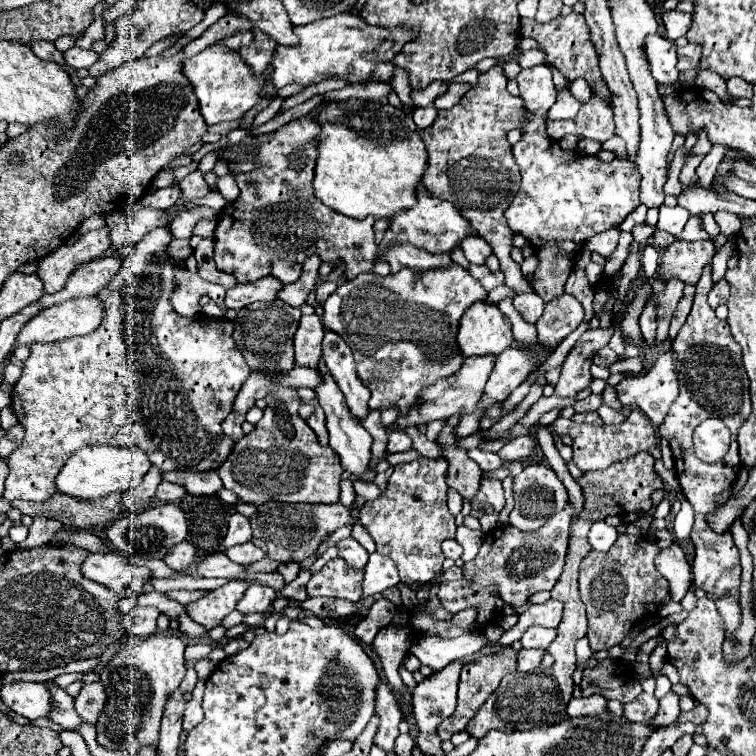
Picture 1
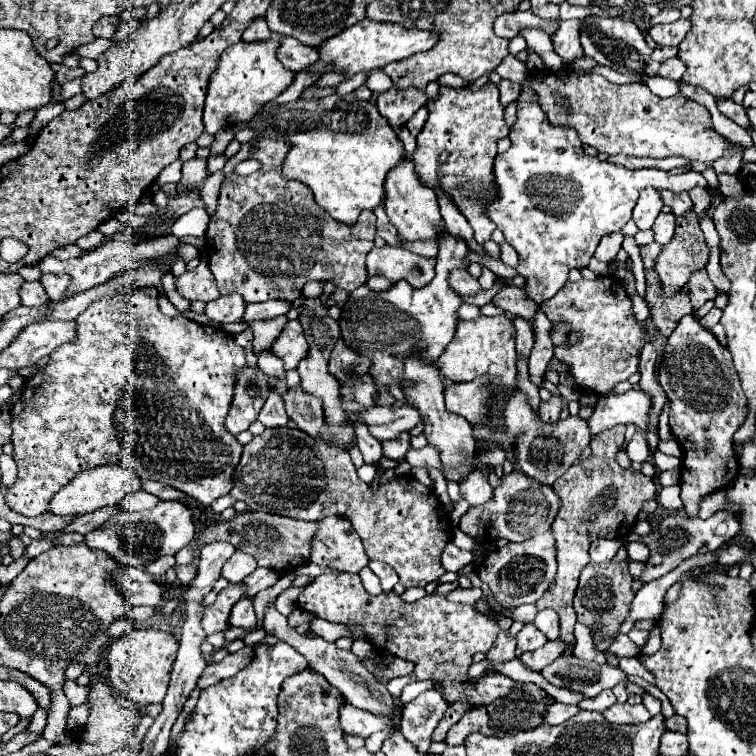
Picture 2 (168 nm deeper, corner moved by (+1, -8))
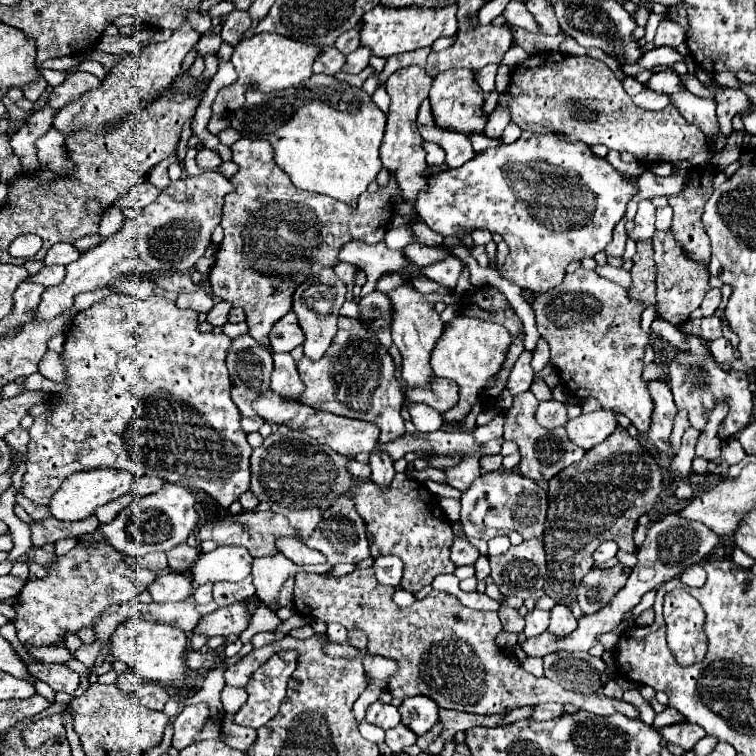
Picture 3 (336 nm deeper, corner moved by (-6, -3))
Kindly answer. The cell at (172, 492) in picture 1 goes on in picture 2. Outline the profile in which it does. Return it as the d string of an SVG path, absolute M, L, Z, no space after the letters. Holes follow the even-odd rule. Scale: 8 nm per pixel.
M139 490L139 492L133 492L133 494L125 496L117 506L121 510L127 510L127 512L139 512L139 510L147 510L147 508L157 506L157 502L159 502L159 498L155 498L153 494Z

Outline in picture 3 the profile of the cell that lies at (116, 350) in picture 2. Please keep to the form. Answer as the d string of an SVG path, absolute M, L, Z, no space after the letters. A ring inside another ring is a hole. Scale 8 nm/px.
M110 295L104 301L94 303L90 309L76 313L72 329L66 333L66 343L64 351L60 353L62 365L64 365L64 383L66 389L60 393L52 393L46 399L48 409L34 417L32 427L28 429L30 433L30 443L28 443L28 463L26 463L26 473L22 477L22 495L30 499L36 505L48 505L52 495L60 489L64 479L72 473L78 471L88 471L88 469L126 469L130 471L136 479L144 475L154 475L160 477L168 483L180 483L182 487L188 489L202 489L210 497L214 497L222 507L230 507L232 501L236 501L244 491L248 491L250 485L250 455L252 447L246 441L246 431L240 427L240 411L234 405L230 397L232 381L228 375L226 367L226 355L228 347L232 347L232 339L224 333L202 333L198 329L198 313L192 309L178 309L174 301L158 295L150 295L148 299L136 299L132 295Z

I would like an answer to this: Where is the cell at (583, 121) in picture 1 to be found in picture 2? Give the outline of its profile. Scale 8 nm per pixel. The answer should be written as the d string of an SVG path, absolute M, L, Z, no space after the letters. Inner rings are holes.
M539 70L529 74L537 102L547 114L551 124L565 124L577 130L579 140L605 154L627 154L627 156L649 156L669 158L683 156L713 164L725 150L737 150L743 154L739 144L733 144L713 130L709 112L683 96L659 98L649 92L645 84L617 86L609 84L599 74L583 74L575 70ZM569 104L569 110L563 108Z

